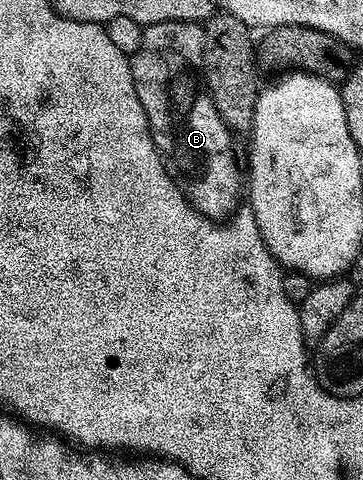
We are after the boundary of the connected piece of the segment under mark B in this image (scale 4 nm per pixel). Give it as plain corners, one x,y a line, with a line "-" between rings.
160,22
145,25
144,42
138,55
130,60
132,78
140,106
144,106
150,123
150,133
158,147
160,158
176,186
186,195
197,212
218,222
229,217
239,207
238,195
244,192
244,172
238,169
238,156
234,153
234,140
226,123
220,118
209,95
194,96
194,75
202,66
202,47
206,33
202,24
192,22

